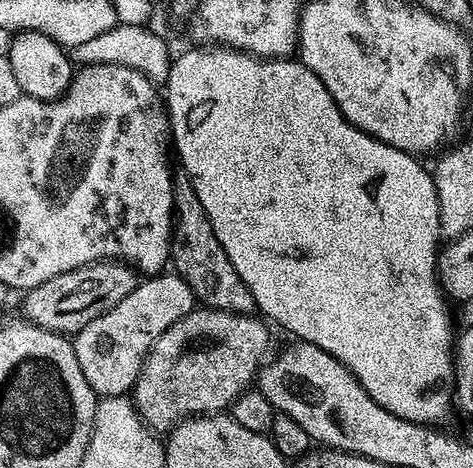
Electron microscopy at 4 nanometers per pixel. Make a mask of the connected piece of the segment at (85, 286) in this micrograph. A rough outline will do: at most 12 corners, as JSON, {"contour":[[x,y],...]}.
{"contour":[[99,260],[26,289],[22,315],[74,334],[133,294],[130,264]]}

